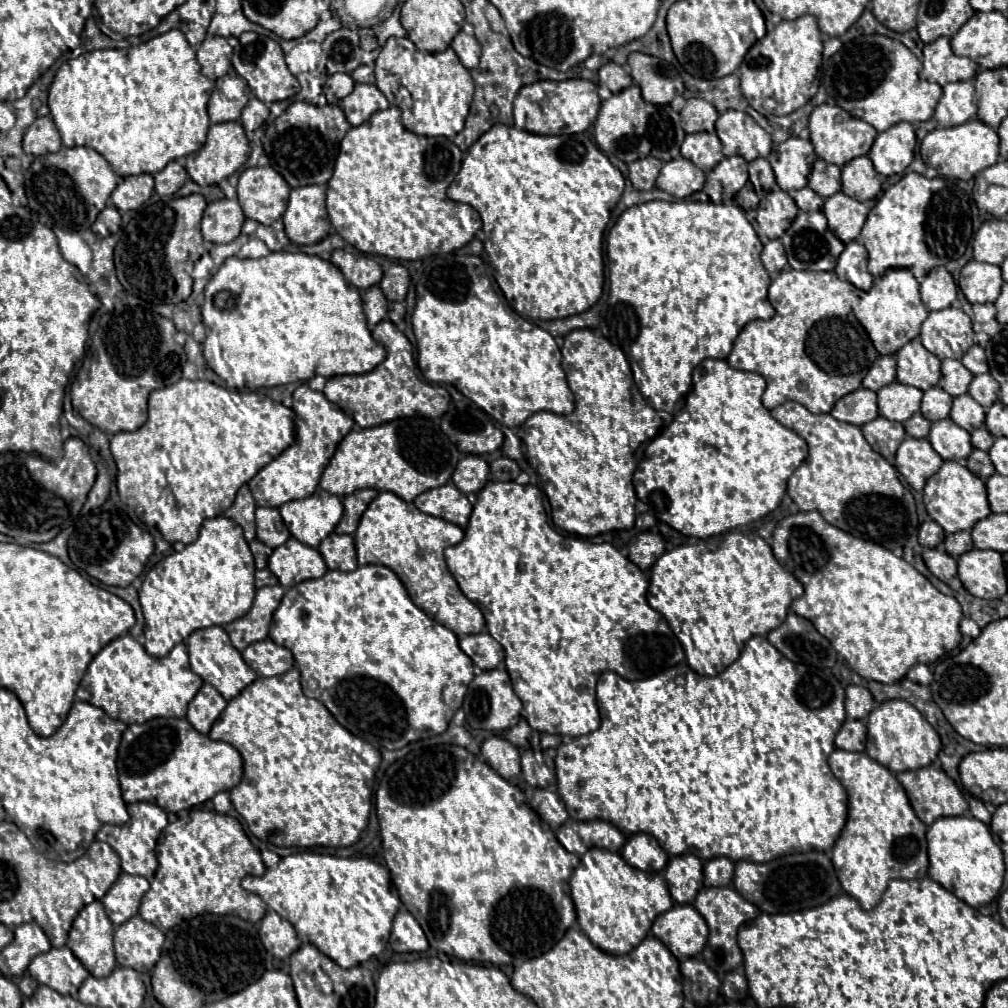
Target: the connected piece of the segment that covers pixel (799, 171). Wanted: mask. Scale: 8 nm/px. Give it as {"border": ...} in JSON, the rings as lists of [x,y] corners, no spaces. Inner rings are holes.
{"border":[[[793,136],[777,144],[769,156],[769,162],[781,190],[789,192],[789,190],[805,188],[815,158],[817,156],[809,140]]]}

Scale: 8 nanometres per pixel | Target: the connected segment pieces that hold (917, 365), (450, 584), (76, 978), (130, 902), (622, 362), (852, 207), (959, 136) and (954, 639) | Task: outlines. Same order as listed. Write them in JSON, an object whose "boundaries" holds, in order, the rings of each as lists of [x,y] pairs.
{"boundaries":[[[[919,338],[907,342],[897,352],[897,380],[901,384],[909,384],[925,392],[937,386],[939,378],[941,378],[941,360],[929,350],[925,350]]],[[[379,492],[379,496],[367,506],[355,532],[355,548],[359,564],[383,564],[391,568],[407,588],[413,604],[429,614],[435,622],[453,630],[459,638],[467,634],[479,634],[485,630],[485,618],[481,610],[465,598],[455,578],[447,570],[443,550],[463,540],[463,528],[443,518],[423,514],[413,502],[401,500],[393,492]]],[[[51,948],[45,954],[39,954],[29,964],[29,974],[59,994],[69,994],[77,998],[77,990],[89,972],[75,958],[69,948]]],[[[121,872],[117,882],[103,896],[103,906],[107,916],[115,926],[137,916],[143,894],[149,890],[149,882],[143,876],[131,876]]],[[[573,330],[565,336],[561,348],[563,370],[567,374],[569,388],[575,396],[575,410],[567,416],[553,412],[537,412],[523,424],[523,444],[529,464],[537,470],[543,490],[551,504],[551,518],[557,528],[579,534],[579,536],[597,536],[611,530],[629,530],[635,524],[635,502],[637,494],[633,488],[633,470],[641,462],[635,458],[639,448],[655,438],[673,416],[669,412],[655,410],[647,406],[639,388],[633,382],[633,372],[627,356],[621,348],[613,346],[607,338],[597,336],[593,330]]],[[[837,192],[829,198],[825,198],[823,214],[829,220],[829,228],[837,234],[839,240],[843,240],[847,244],[859,236],[859,232],[867,220],[869,208],[859,200],[847,196],[843,192]]],[[[977,118],[953,128],[935,128],[921,142],[921,158],[943,178],[971,180],[977,172],[993,166],[999,160],[999,136],[993,128]]],[[[797,512],[783,518],[773,532],[771,548],[781,566],[785,566],[785,570],[789,570],[805,588],[805,594],[793,600],[791,610],[811,620],[813,626],[831,642],[837,654],[841,654],[865,680],[895,684],[903,680],[907,670],[917,662],[931,664],[945,652],[959,646],[959,622],[963,612],[953,596],[941,594],[921,572],[891,550],[831,526],[819,512]]]]}

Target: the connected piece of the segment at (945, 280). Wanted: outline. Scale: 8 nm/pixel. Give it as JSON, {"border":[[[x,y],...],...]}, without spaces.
{"border":[[[945,266],[933,268],[921,282],[921,300],[927,310],[943,310],[957,300],[957,284]]]}

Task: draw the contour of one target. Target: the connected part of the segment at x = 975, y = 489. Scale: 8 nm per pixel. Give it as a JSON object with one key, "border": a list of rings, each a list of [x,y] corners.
{"border":[[[945,462],[941,470],[927,480],[925,490],[923,490],[923,502],[925,502],[929,516],[949,534],[971,530],[979,520],[991,514],[987,492],[985,492],[985,482],[959,462]]]}

